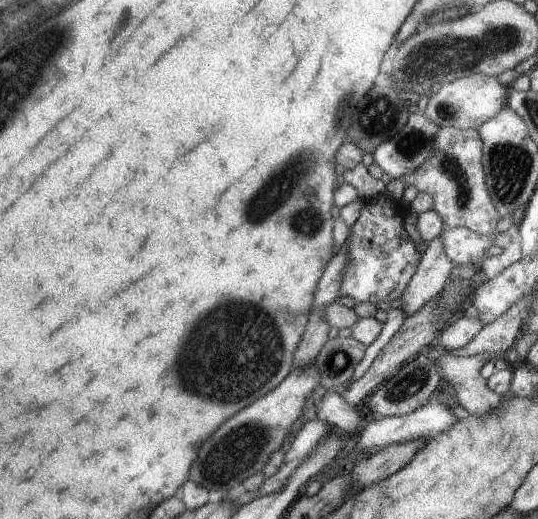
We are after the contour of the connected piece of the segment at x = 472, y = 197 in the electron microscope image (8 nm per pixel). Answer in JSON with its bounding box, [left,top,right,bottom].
[404,127,498,235]

